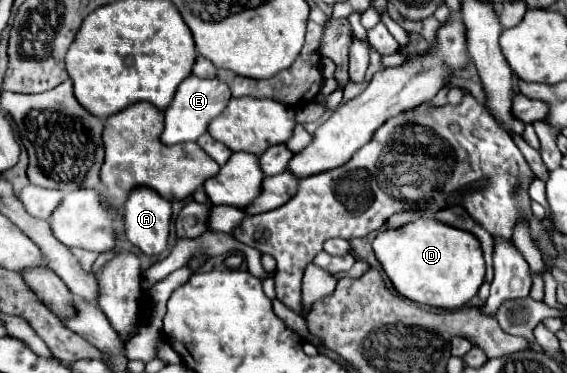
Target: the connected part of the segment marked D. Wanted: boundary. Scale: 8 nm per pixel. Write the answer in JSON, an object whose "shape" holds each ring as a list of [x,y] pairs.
{"shape":[[[418,219],[398,229],[380,231],[372,247],[394,289],[402,297],[422,305],[460,309],[470,303],[484,283],[486,265],[480,241],[472,233],[436,219]]]}

